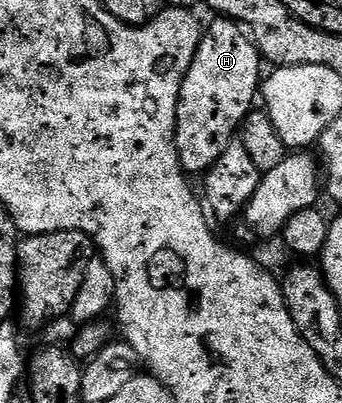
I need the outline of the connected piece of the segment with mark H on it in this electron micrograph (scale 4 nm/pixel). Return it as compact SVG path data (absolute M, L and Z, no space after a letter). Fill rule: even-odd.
M215 18L211 25L209 23L206 25L203 40L193 58L191 68L183 79L177 102L175 145L184 172L206 174L215 165L217 158L221 158L221 154L225 154L225 150L229 150L229 146L236 143L237 133L243 127L243 119L253 111L254 104L251 103L254 102L255 96L257 100L260 95L263 68L265 69L265 64L259 55L259 47L245 31L243 25L226 18Z

